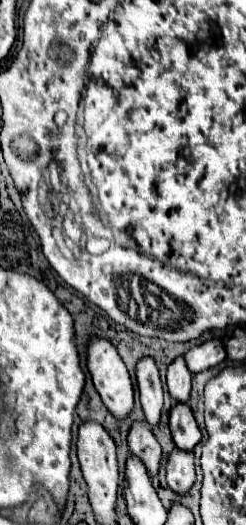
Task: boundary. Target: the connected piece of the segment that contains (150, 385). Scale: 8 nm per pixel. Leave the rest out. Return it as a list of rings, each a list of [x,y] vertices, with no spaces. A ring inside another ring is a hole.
[[[142,357],[136,363],[136,381],[146,421],[156,427],[162,411],[162,381],[152,357]]]

